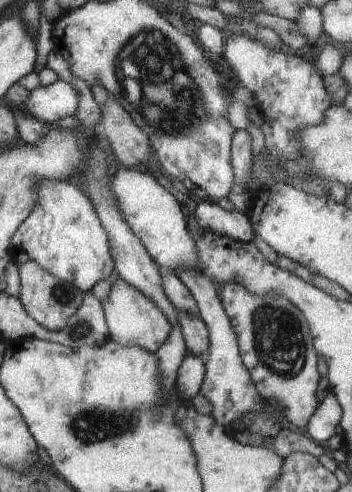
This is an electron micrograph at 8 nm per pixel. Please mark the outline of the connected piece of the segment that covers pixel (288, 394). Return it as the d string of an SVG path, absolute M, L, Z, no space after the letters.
M238 283L221 284L218 286L218 291L222 306L236 333L242 362L260 396L265 401L278 403L283 408L287 424L304 431L307 422L319 405L316 401L316 390L318 390L321 376L318 374L318 356L313 347L309 324L302 311L298 310L284 295L277 293L255 295Z

